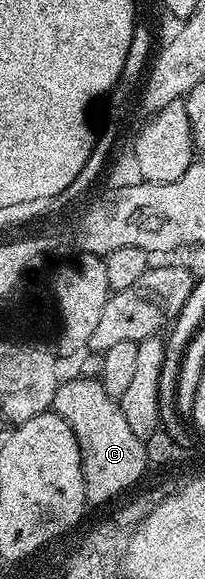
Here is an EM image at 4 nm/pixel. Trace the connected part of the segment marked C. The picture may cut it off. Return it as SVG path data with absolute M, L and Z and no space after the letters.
M99 377L72 378L69 382L61 381L54 392L51 409L58 416L62 416L62 420L66 420L66 424L70 424L70 428L78 440L84 468L86 496L93 507L100 506L103 502L118 497L123 490L130 489L143 476L144 469L149 469L150 463L144 451L145 439L134 436L134 432L130 432L130 423L127 422L126 416L122 416L119 401L110 397Z

